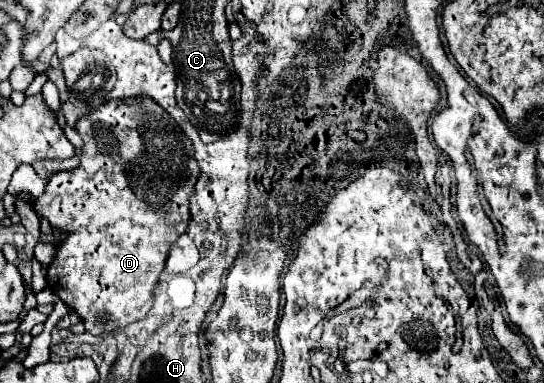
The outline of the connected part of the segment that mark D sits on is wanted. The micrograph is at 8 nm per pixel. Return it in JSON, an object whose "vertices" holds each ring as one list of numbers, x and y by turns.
{"vertices":[[147,97,145,99,127,99,127,101,107,101,97,111,93,111,93,113,85,115,83,119,79,119,75,129,83,139,81,163,71,171,59,171,53,177,49,177,45,193,41,197,37,197,37,201,35,201,35,209,37,209,39,215,43,215,51,223,51,227,57,227,57,229,67,233,67,239,57,247,57,255,55,255,53,263,49,265,47,285,51,287,53,293,59,295,59,299,69,309,73,309,83,319,83,325,85,325,87,333,103,335,103,333,113,331,115,327,123,327,123,325,129,325,133,321,143,319,149,313,149,309,153,307,153,291,155,291,155,285,157,285,157,281,159,281,159,277,165,269,169,249,187,231,187,225,189,225,189,219,191,219,189,199,193,195,193,187,195,187,197,177,199,177,199,165,193,157,191,141,185,137,181,127,155,101,151,101]]}

